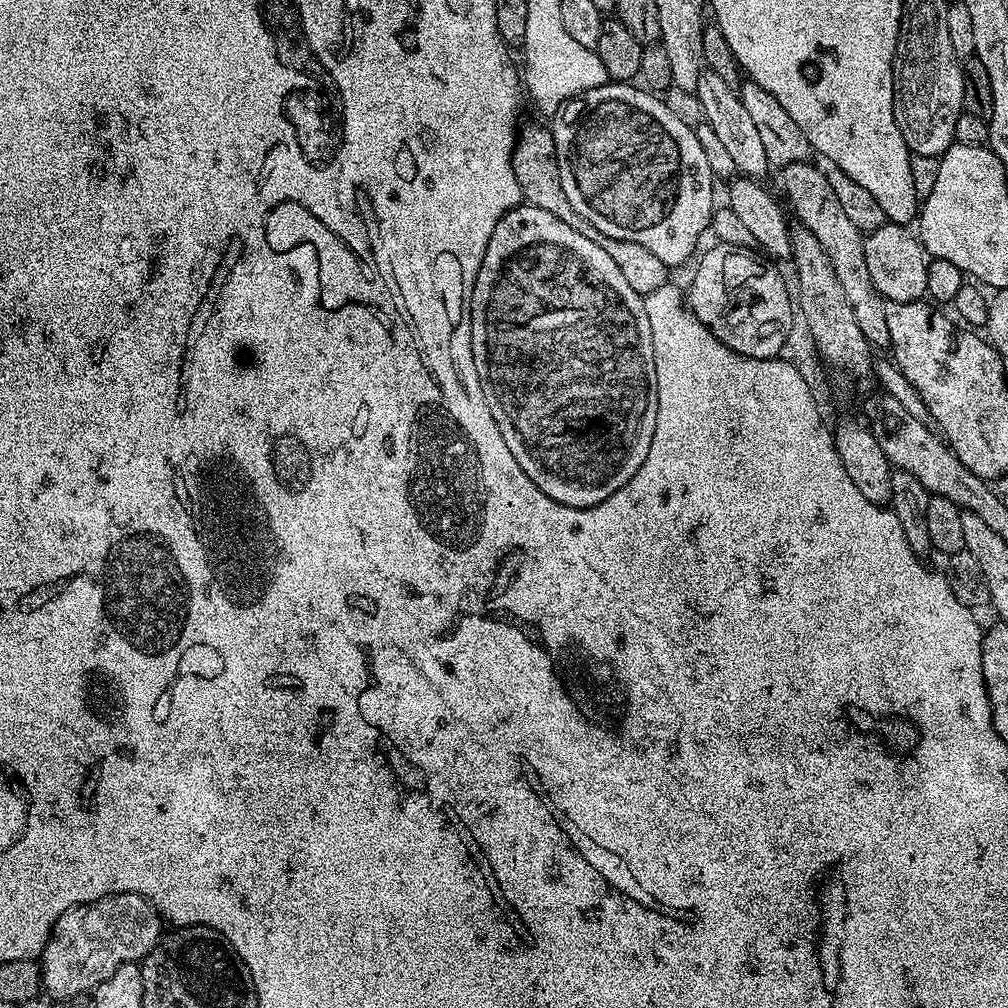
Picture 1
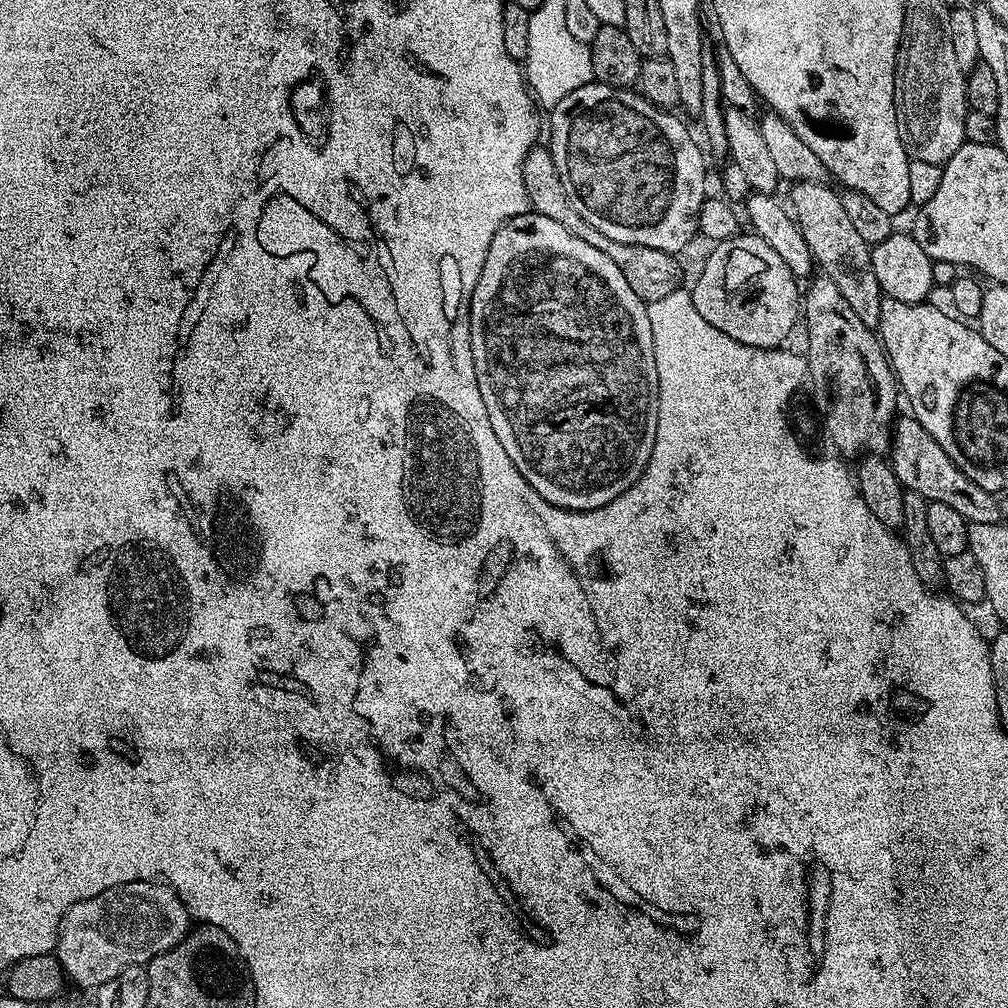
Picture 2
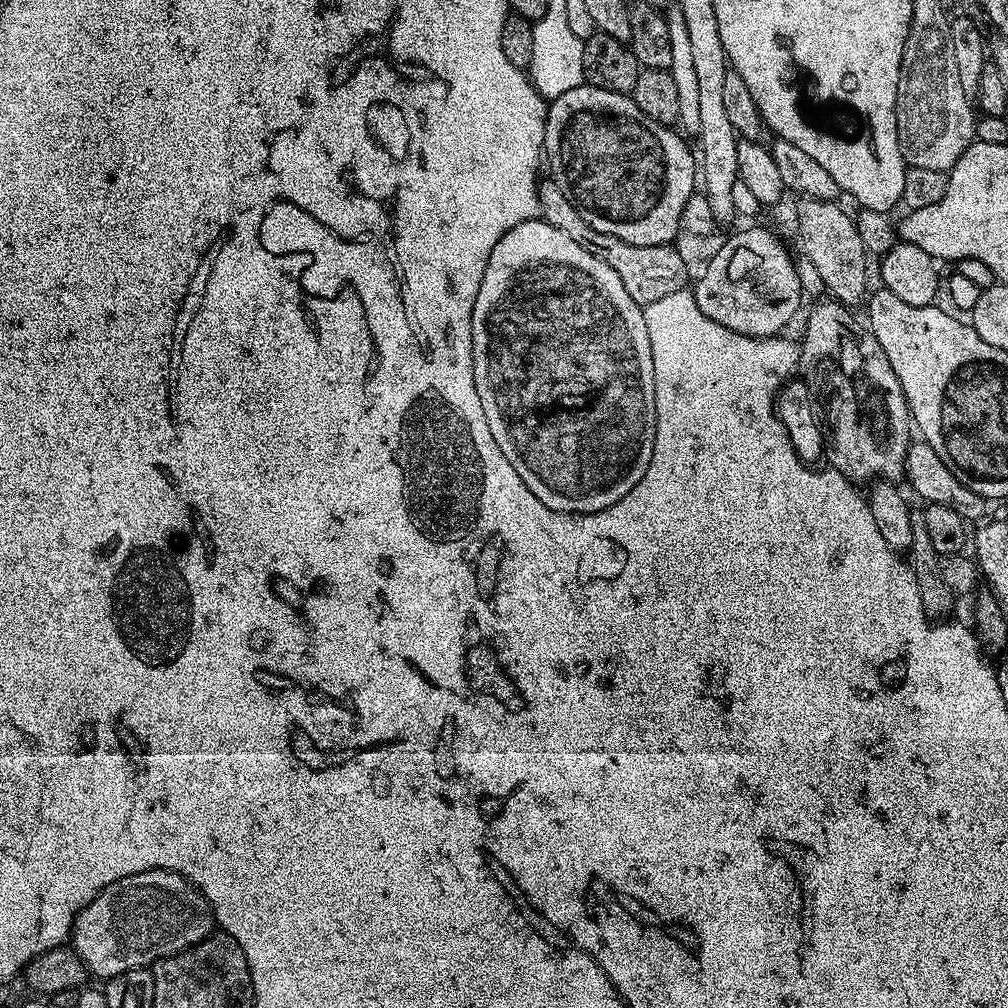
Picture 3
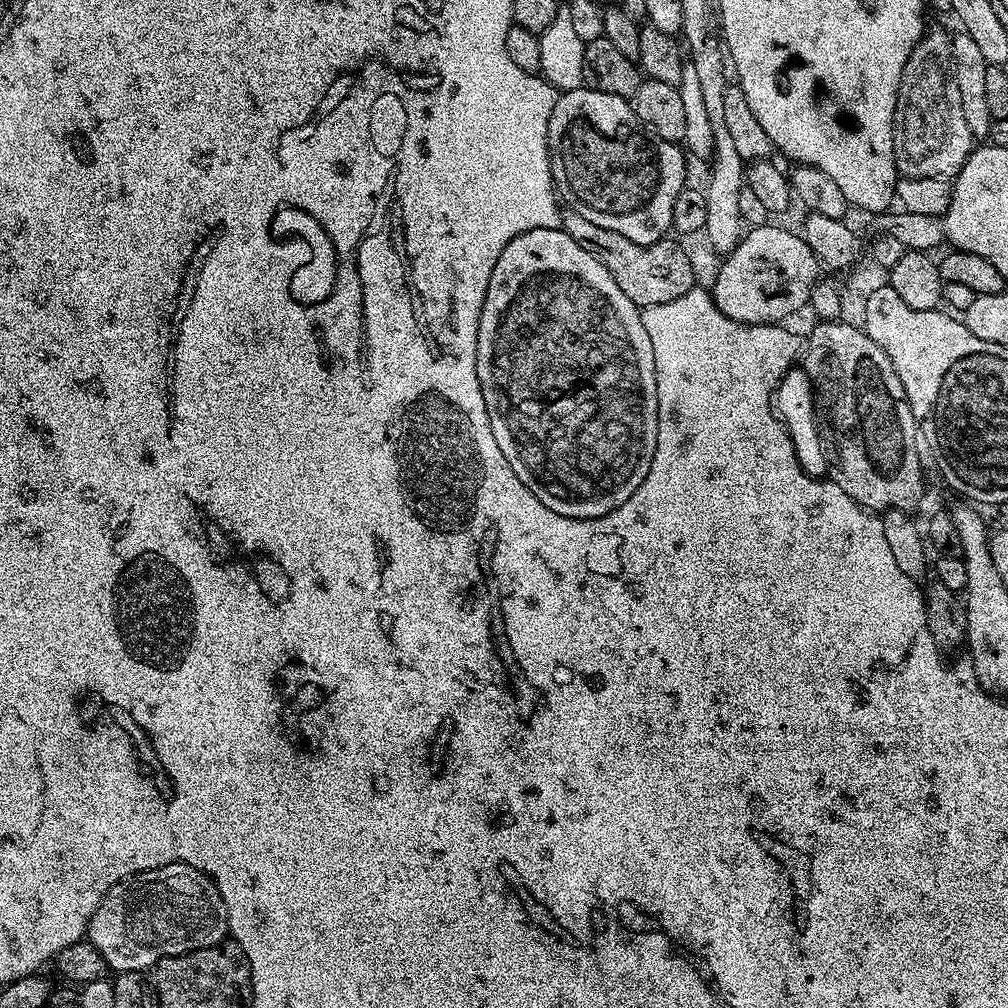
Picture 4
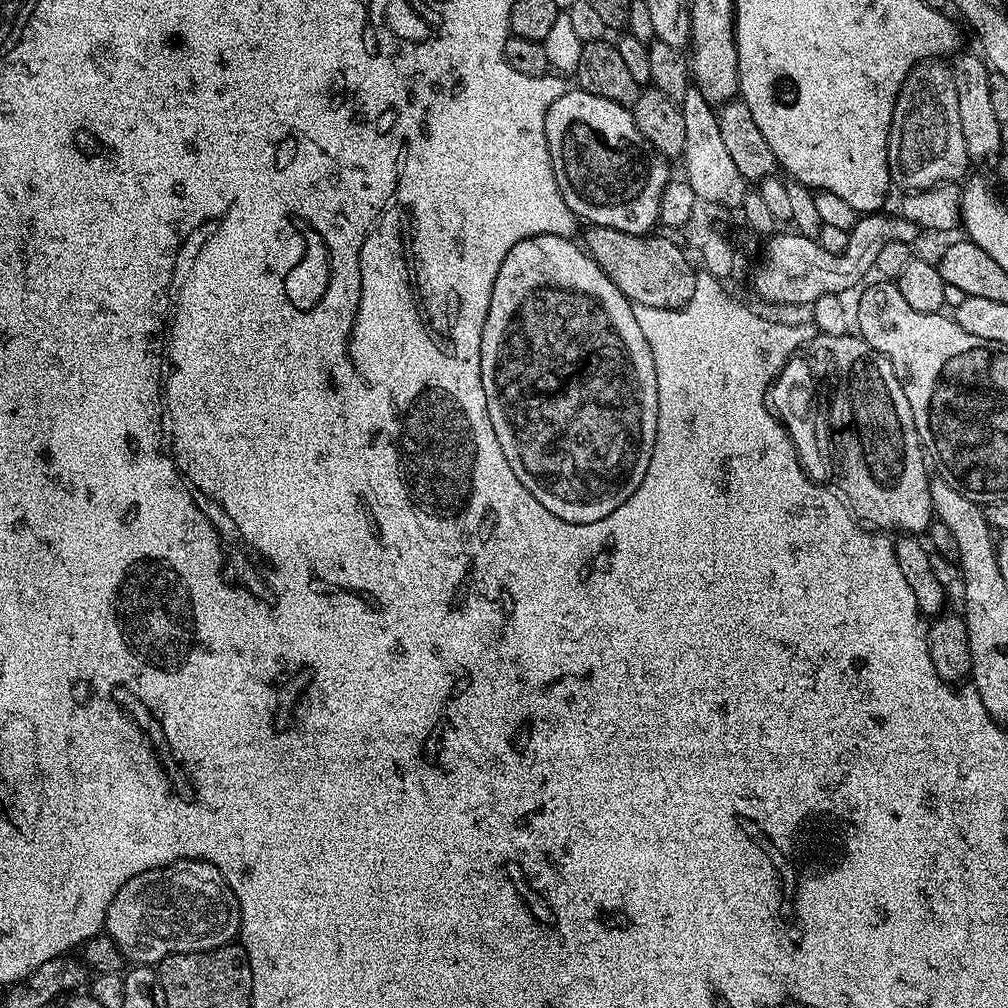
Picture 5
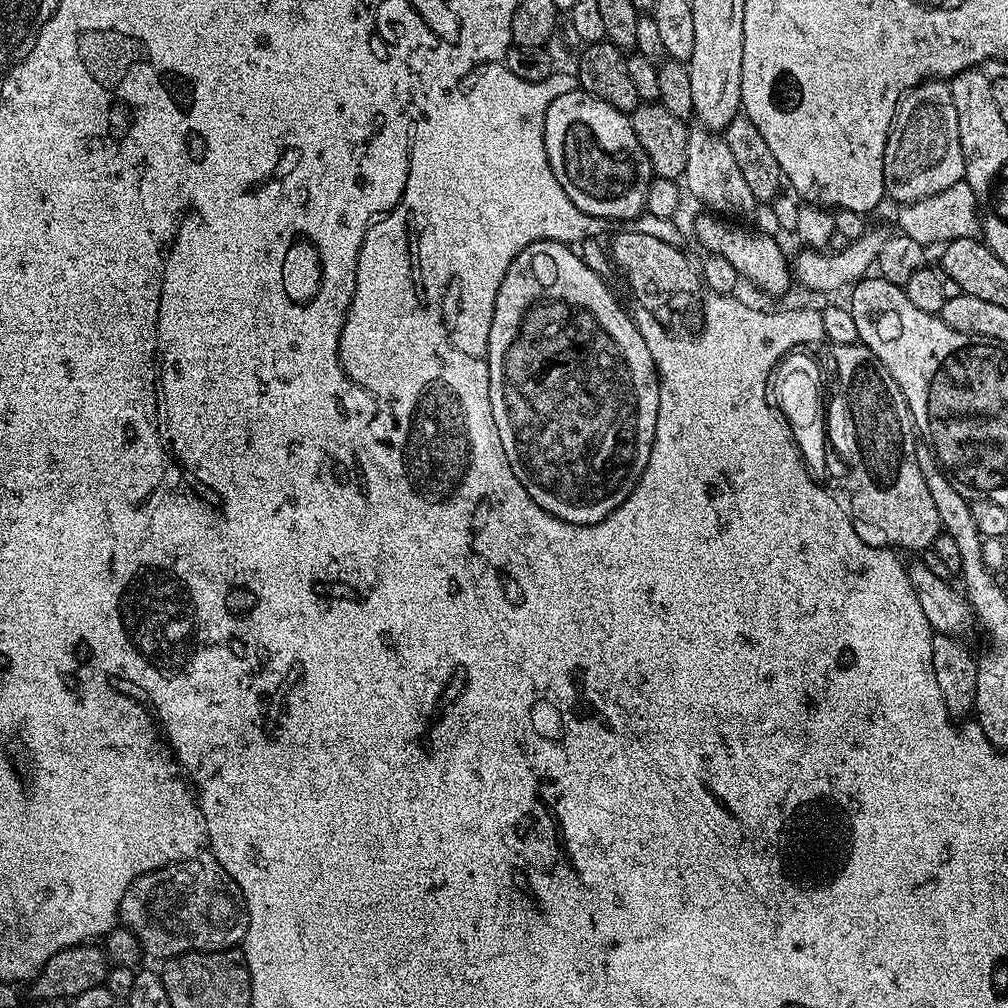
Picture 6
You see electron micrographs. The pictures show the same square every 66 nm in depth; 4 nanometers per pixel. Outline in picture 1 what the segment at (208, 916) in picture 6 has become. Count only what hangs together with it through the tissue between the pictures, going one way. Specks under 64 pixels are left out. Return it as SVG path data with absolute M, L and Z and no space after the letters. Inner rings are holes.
M133 892L103 896L89 904L79 904L66 910L66 914L62 914L52 928L52 935L48 937L39 961L43 991L48 991L53 1001L74 994L91 993L102 982L106 982L106 978L110 978L118 966L135 964L149 956L162 939L160 924L162 917L153 904L145 896Z

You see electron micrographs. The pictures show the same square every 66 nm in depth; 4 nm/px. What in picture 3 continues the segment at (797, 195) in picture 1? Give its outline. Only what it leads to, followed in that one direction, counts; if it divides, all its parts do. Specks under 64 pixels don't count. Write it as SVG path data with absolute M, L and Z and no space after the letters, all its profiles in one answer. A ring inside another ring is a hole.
M807 198L801 199L799 201L800 205L796 208L796 236L800 239L800 248L802 251L803 259L809 260L810 262L814 262L814 266L818 269L818 275L822 277L822 282L824 283L825 289L835 299L839 300L841 304L844 305L845 308L852 310L855 309L855 304L863 305L865 303L866 297L869 295L870 287L868 288L868 263L870 263L870 257L868 252L862 246L862 238L858 234L858 230L856 229L856 221L853 219L851 215L847 216L846 213L843 212L842 209L839 208L839 203L836 203L833 200L809 200Z

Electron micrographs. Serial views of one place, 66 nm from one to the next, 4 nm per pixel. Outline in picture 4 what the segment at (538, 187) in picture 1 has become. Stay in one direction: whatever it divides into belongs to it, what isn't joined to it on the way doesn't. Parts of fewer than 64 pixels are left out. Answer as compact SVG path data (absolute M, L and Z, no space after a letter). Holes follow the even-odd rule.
M571 210L563 213L562 227L566 234L570 234L570 238L574 238L574 242L578 242L578 246L582 246L582 250L586 250L586 254L594 254L594 258L598 258L598 262L602 262L602 266L610 270L614 282L618 282L618 290L622 290L626 298L636 301L637 305L647 306L670 302L674 298L689 295L693 291L692 283L696 280L696 272L692 269L692 260L684 253L683 246L675 244L672 238L665 238L653 244L635 244L630 242L630 238L622 238L622 234L614 230L606 230L602 226L594 226L594 222L586 222L582 214Z

